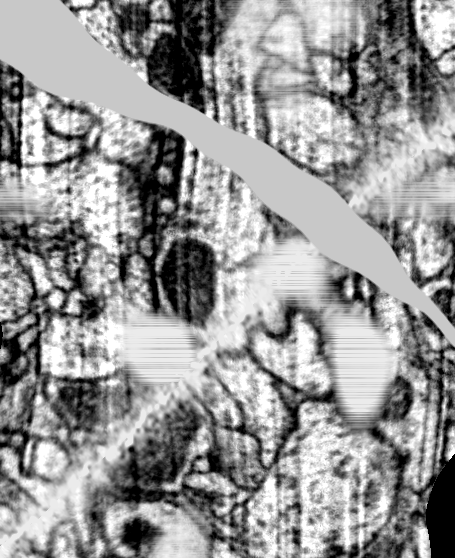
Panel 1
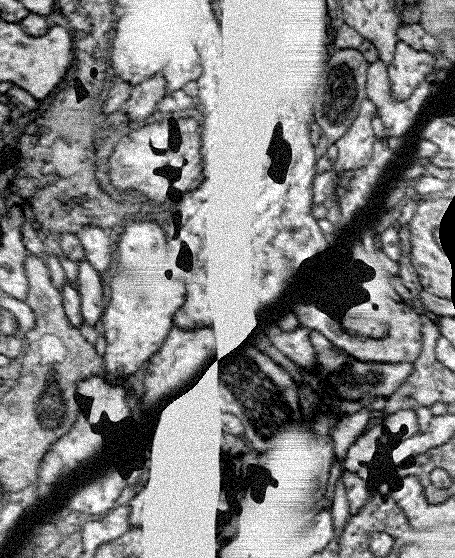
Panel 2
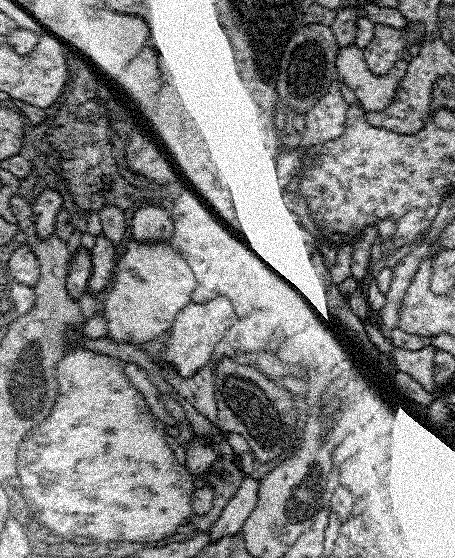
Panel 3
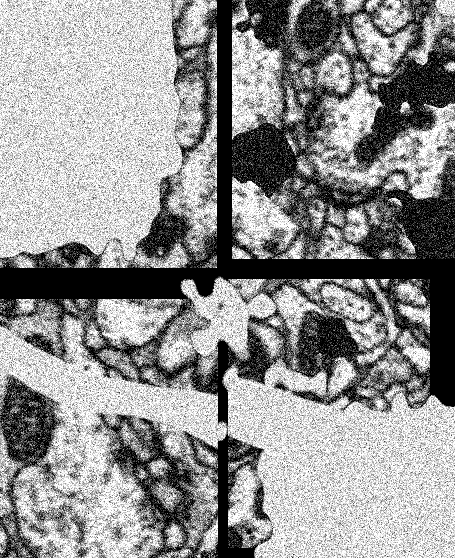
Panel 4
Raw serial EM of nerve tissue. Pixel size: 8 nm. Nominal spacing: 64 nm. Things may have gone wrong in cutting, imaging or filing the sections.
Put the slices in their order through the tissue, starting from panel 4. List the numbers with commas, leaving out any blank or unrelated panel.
4, 3, 2, 1

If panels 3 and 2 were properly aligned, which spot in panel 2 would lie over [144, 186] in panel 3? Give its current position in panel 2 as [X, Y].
[136, 193]

